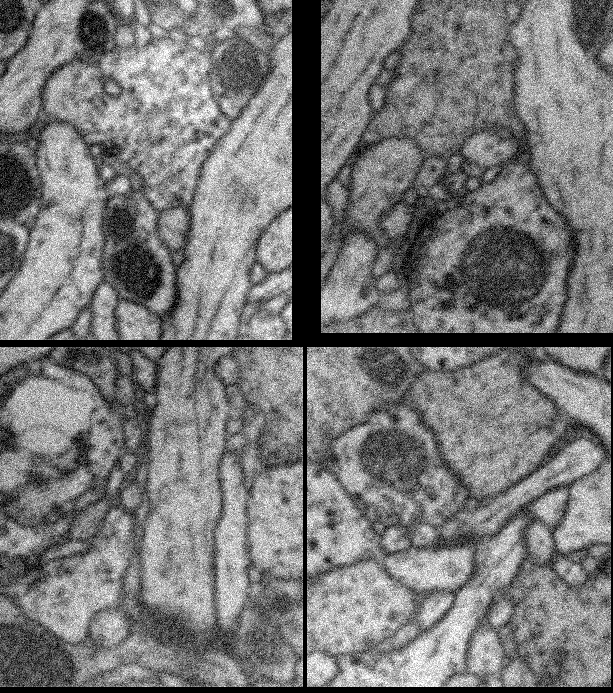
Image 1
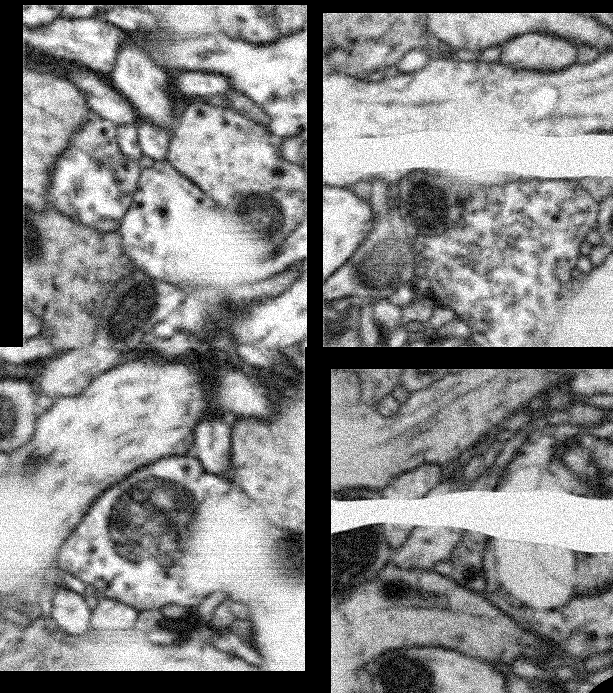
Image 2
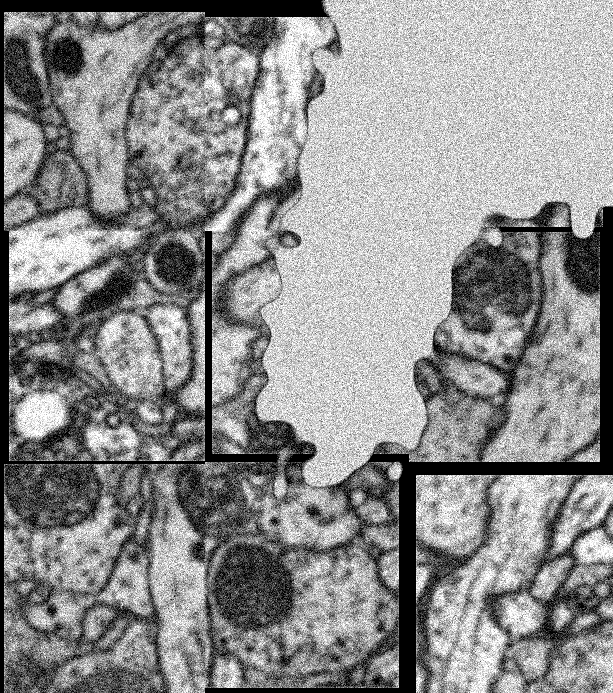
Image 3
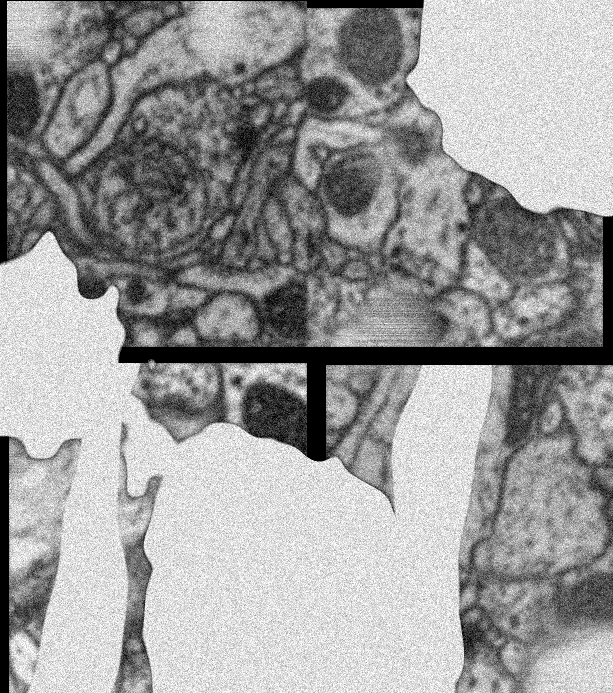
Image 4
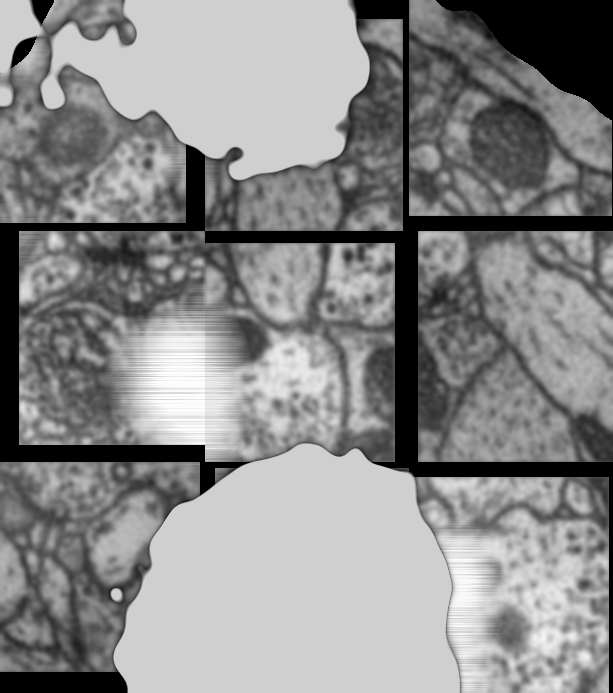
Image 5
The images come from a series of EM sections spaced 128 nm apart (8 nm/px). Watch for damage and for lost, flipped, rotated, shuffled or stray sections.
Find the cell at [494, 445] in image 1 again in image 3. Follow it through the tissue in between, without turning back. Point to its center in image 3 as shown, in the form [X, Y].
[421, 456]

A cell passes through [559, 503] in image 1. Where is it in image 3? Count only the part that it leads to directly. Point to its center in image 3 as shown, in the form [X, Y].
[593, 546]

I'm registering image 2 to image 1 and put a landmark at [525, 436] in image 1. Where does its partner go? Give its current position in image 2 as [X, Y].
[270, 410]

